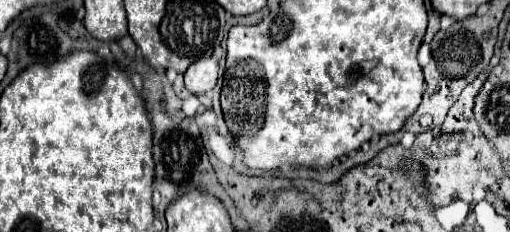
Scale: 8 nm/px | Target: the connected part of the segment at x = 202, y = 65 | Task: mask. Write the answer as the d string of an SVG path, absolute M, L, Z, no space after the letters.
M202 56L184 74L184 84L192 94L206 94L216 86L218 80L218 58Z

